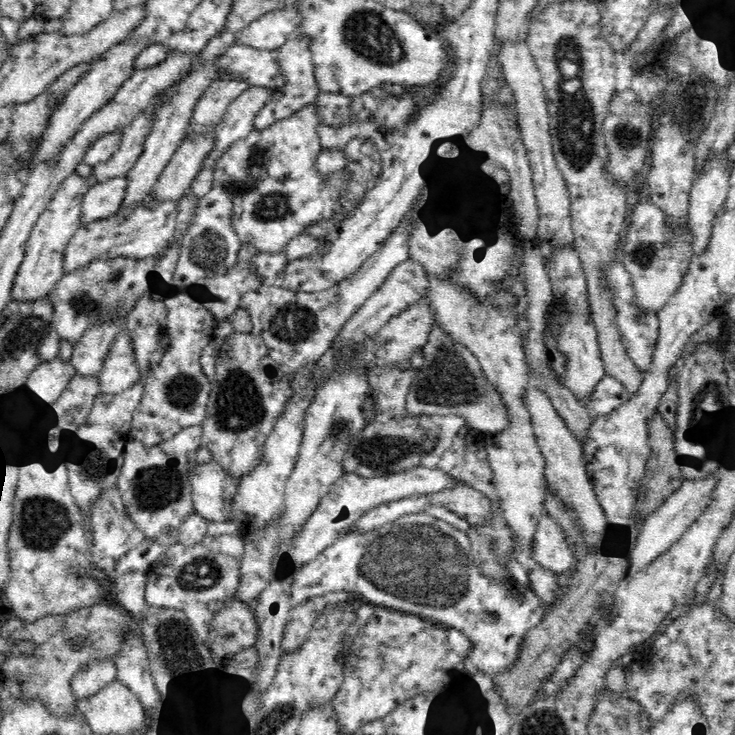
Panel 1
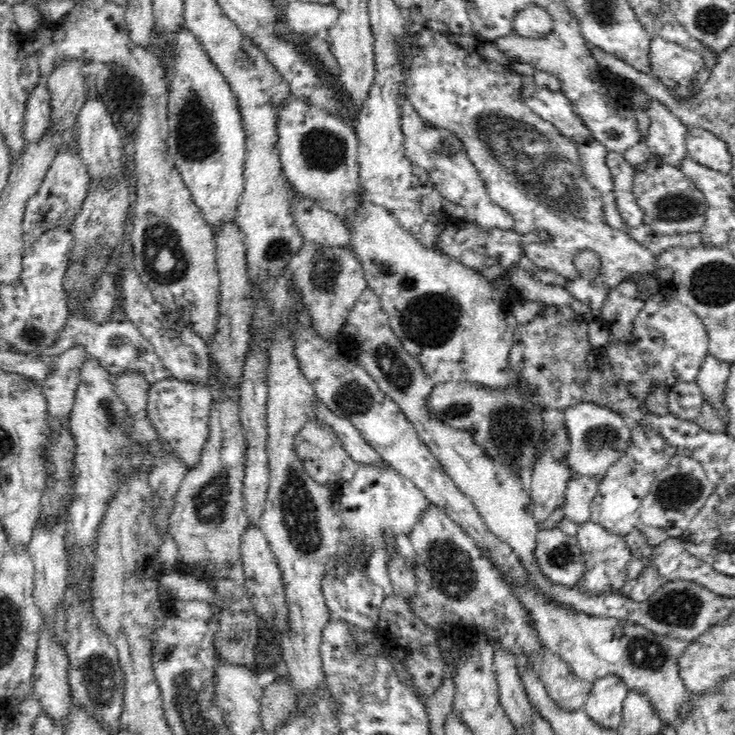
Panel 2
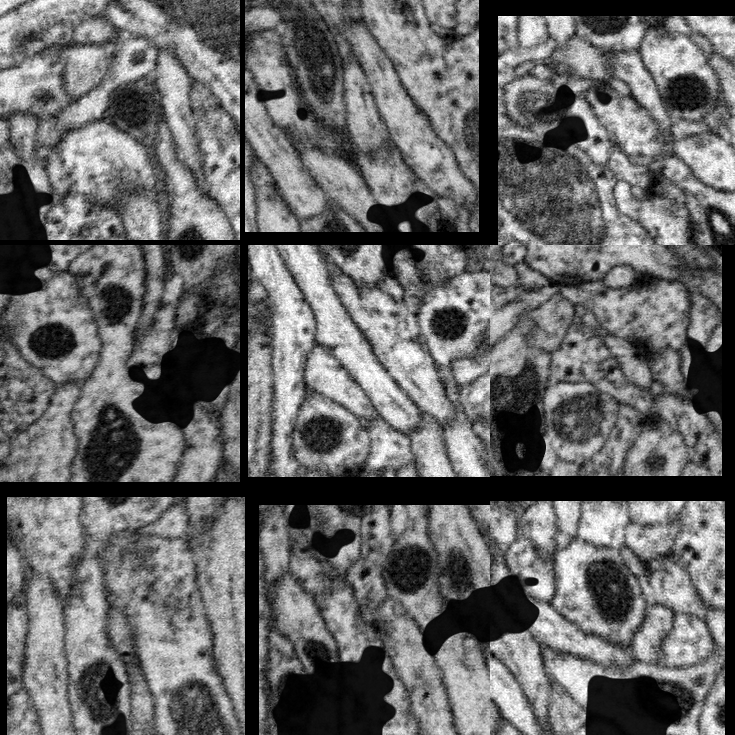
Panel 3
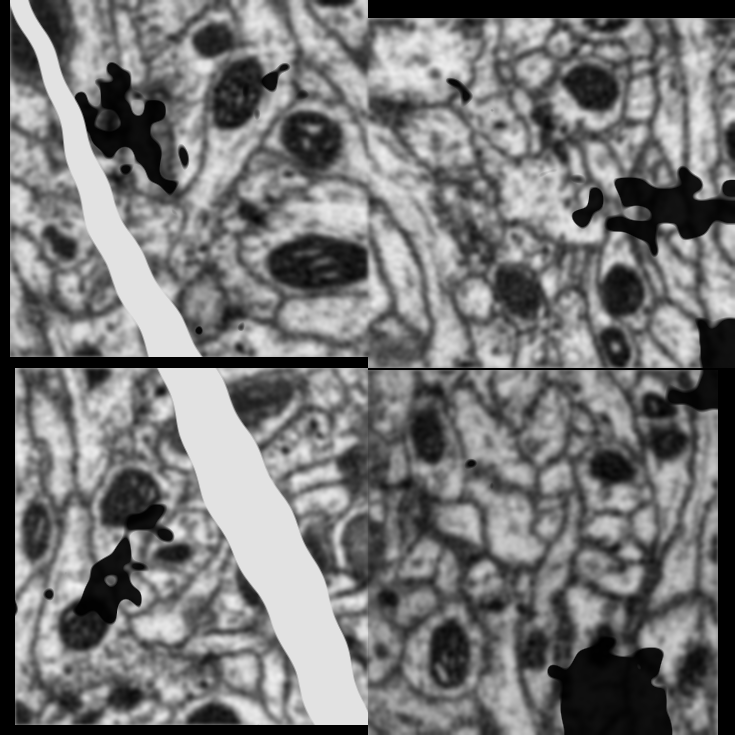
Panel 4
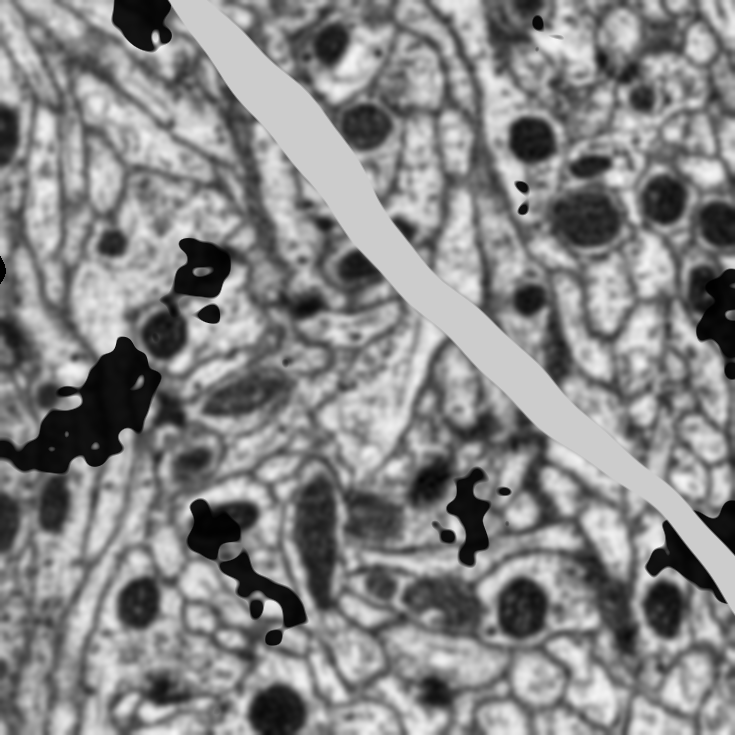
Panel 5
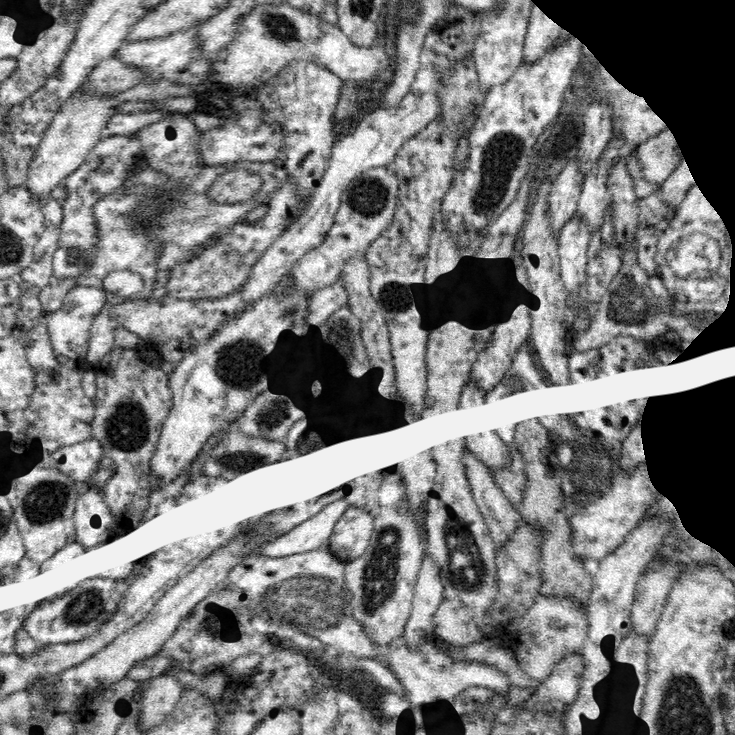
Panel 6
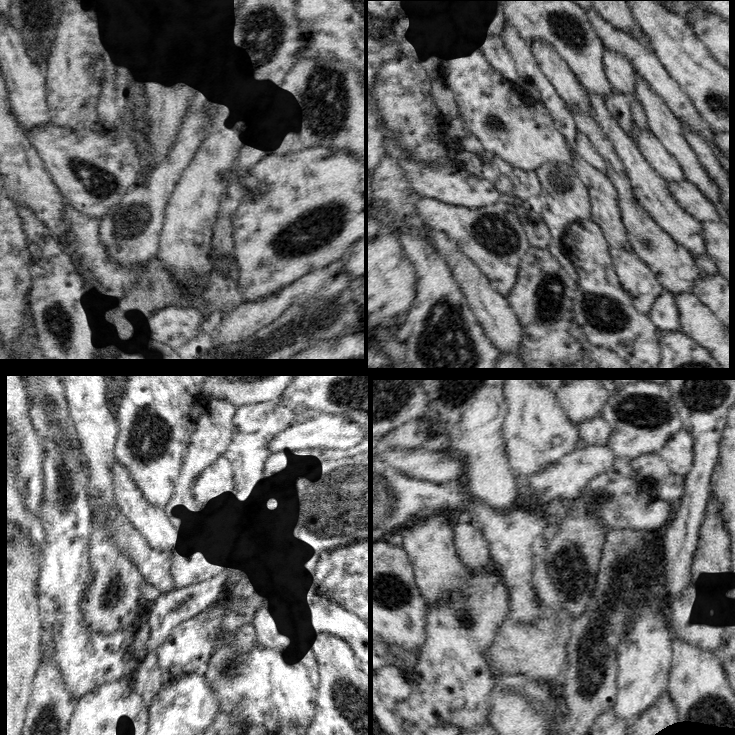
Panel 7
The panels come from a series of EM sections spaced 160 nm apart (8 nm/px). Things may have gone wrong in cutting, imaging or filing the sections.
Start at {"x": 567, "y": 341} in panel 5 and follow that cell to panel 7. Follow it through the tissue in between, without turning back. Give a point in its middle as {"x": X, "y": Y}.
{"x": 492, "y": 238}

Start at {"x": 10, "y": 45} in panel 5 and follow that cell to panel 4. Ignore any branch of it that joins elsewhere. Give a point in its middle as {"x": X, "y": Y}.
{"x": 68, "y": 231}

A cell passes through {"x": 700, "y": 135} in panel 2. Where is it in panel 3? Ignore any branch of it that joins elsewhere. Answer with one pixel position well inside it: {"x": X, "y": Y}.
{"x": 716, "y": 163}

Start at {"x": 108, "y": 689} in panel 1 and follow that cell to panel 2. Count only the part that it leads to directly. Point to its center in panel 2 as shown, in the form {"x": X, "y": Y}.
{"x": 638, "y": 721}

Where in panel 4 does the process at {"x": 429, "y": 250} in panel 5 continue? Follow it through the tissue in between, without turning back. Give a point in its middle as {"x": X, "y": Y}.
{"x": 342, "y": 319}

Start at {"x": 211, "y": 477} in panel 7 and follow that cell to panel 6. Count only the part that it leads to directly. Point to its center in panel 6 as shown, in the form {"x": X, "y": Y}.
{"x": 428, "y": 592}

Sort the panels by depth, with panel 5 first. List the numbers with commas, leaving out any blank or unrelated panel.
5, 4, 7, 1, 6, 2, 3

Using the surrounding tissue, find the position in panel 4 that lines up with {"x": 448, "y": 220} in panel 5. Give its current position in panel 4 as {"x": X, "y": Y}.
{"x": 386, "y": 284}

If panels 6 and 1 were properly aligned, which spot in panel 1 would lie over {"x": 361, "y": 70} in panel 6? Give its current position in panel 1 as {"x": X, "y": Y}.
{"x": 456, "y": 70}

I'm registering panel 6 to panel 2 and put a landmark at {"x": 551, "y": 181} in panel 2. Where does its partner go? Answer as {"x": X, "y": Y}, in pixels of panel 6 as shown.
{"x": 108, "y": 224}

